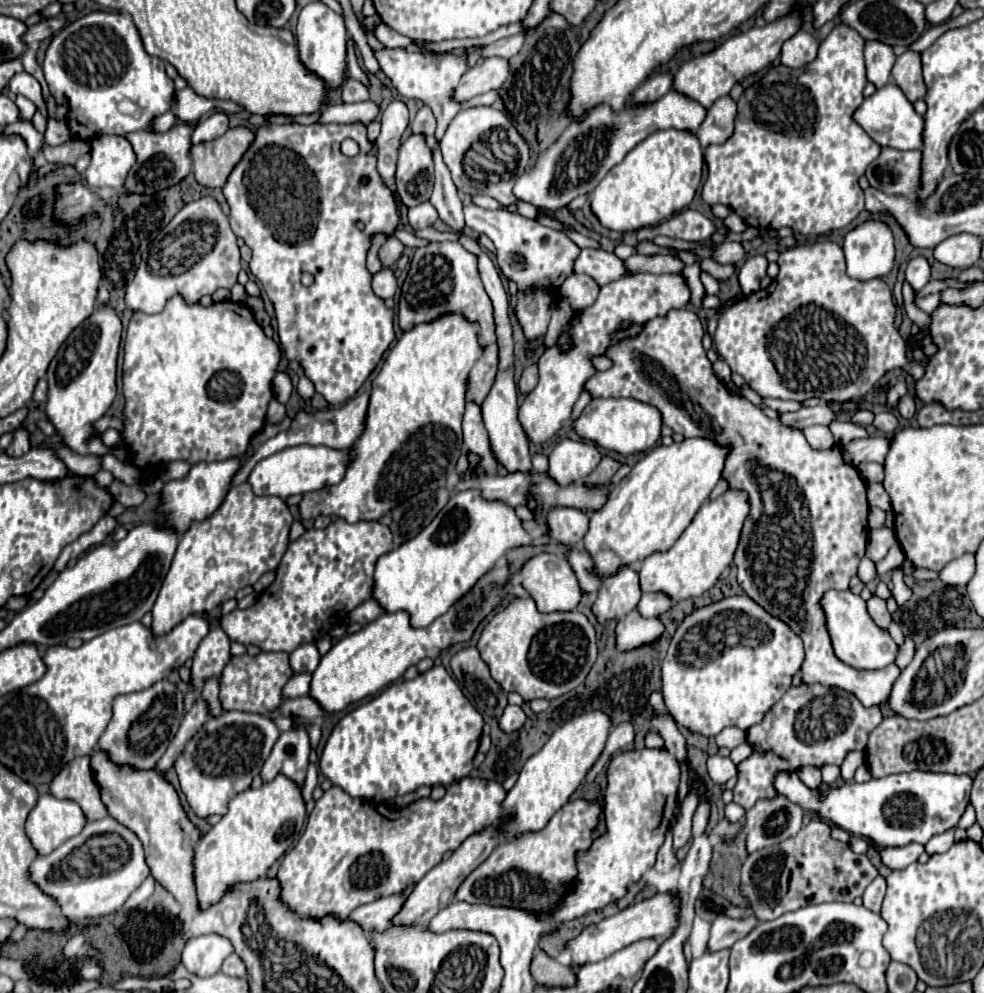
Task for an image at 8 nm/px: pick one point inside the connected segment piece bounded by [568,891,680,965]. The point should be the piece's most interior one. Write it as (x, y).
(657, 917)

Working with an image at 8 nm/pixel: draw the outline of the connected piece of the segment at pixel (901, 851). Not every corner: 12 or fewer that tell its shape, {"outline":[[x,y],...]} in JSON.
{"outline":[[868,845],[890,869],[906,869],[924,853],[924,845],[904,847]]}

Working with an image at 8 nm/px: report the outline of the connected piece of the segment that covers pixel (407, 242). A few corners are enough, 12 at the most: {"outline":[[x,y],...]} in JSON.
{"outline":[[395,230],[396,237],[406,247],[426,246],[430,241],[417,238],[412,232]]}

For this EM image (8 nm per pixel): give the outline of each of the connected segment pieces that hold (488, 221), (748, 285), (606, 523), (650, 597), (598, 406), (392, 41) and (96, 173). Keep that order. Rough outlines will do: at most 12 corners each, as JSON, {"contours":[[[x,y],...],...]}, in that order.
{"contours":[[[464,207],[518,289],[558,289],[580,253],[564,233]],[[764,255],[744,261],[738,281],[744,295],[760,289],[768,261]],[[730,445],[654,447],[592,513],[606,577],[666,551],[722,479]],[[644,593],[638,611],[644,617],[664,615],[674,601],[664,593]],[[592,399],[574,421],[578,437],[616,453],[660,439],[656,407]],[[386,23],[374,27],[384,47],[408,47],[412,41]],[[122,135],[92,139],[86,181],[121,194],[136,163]]]}

